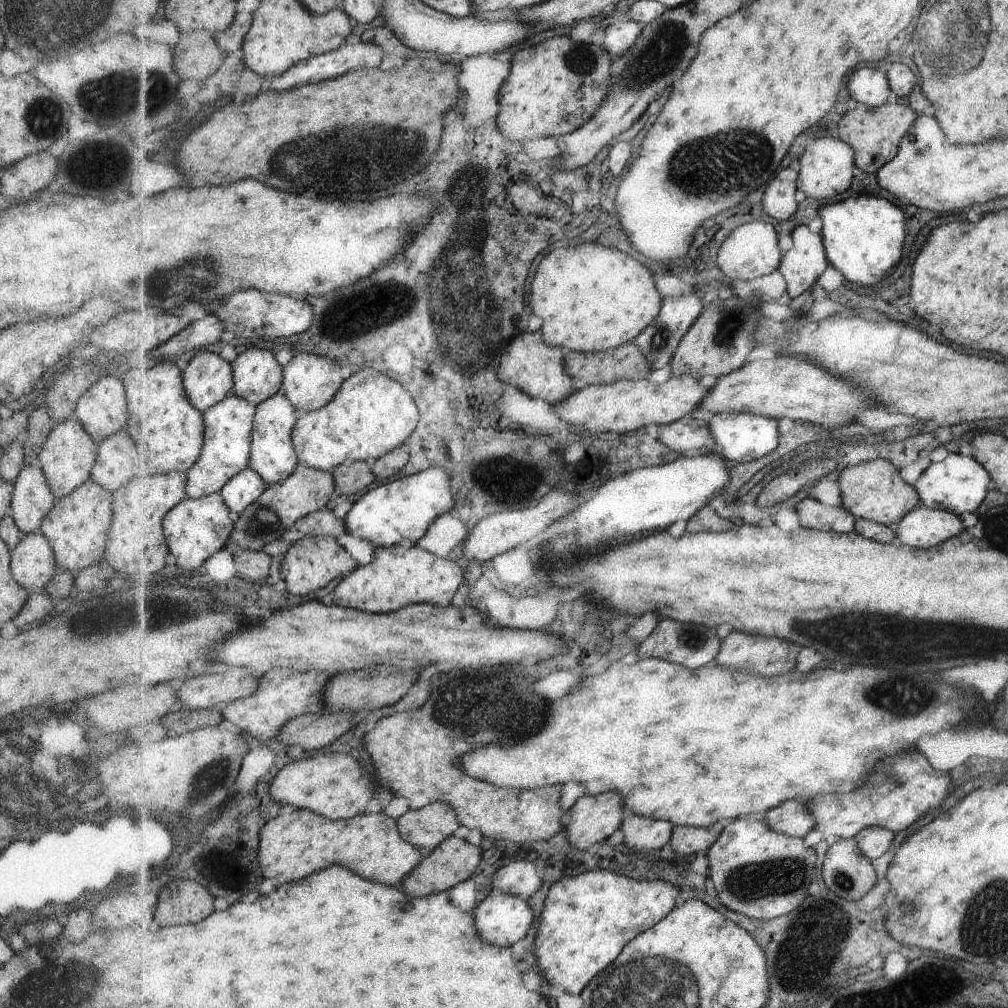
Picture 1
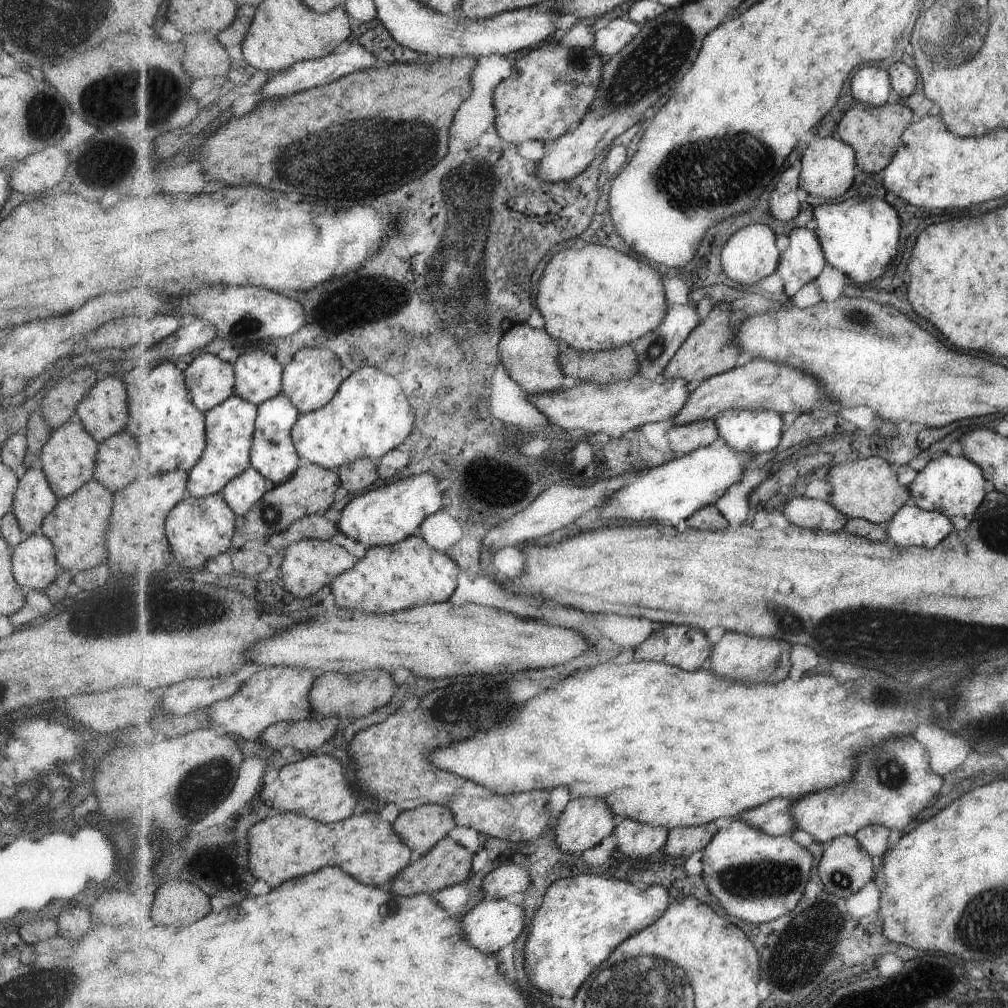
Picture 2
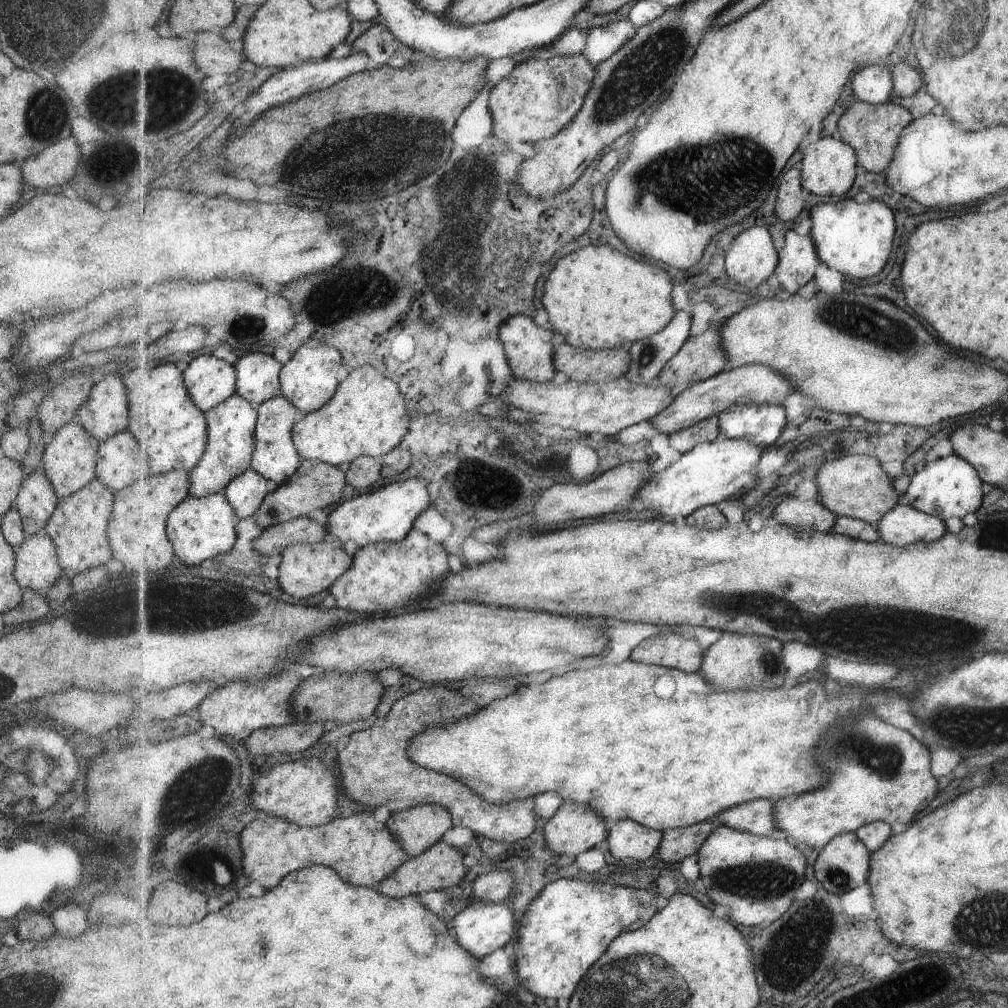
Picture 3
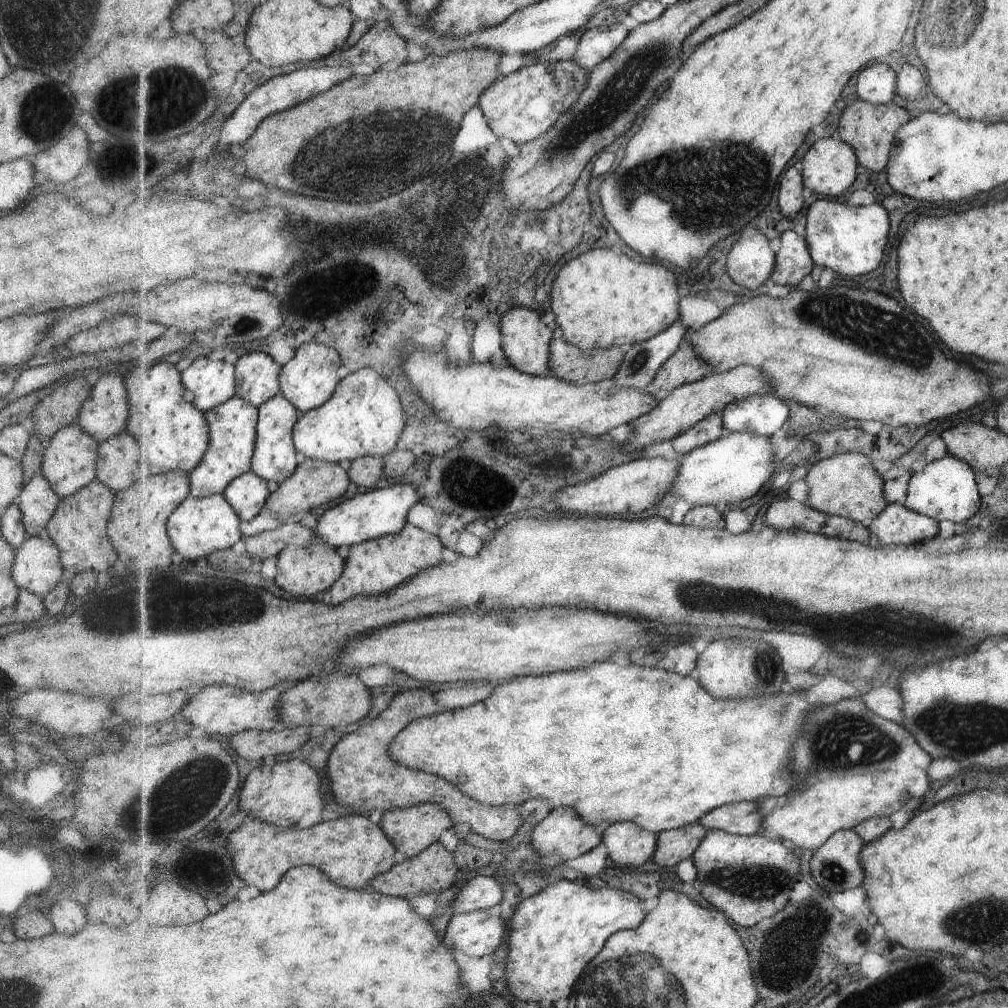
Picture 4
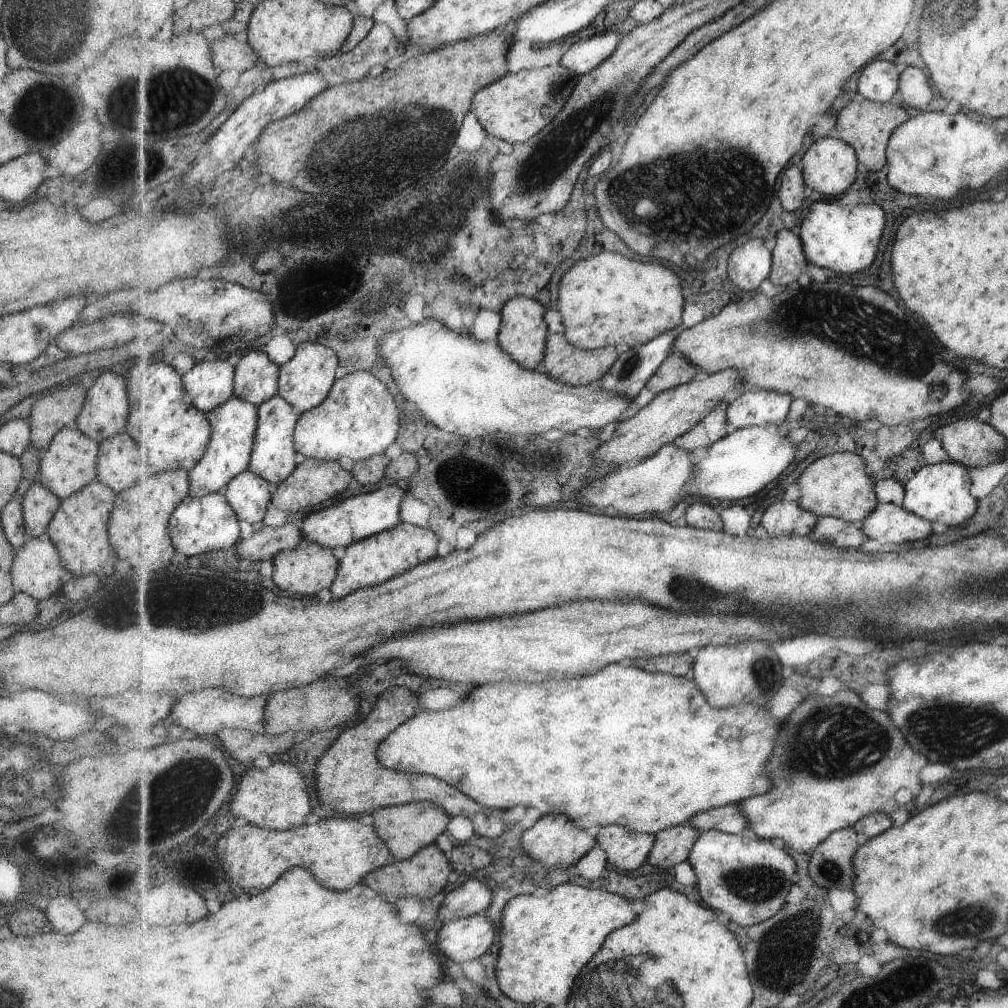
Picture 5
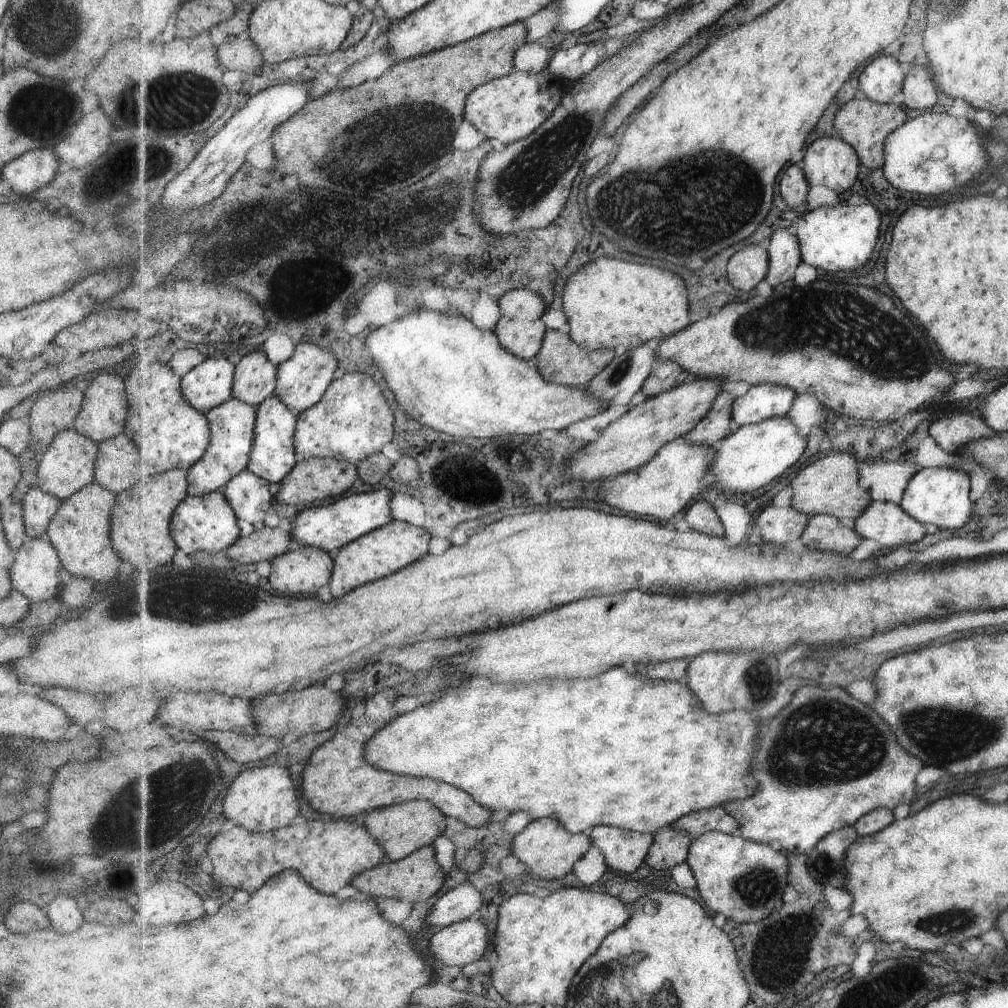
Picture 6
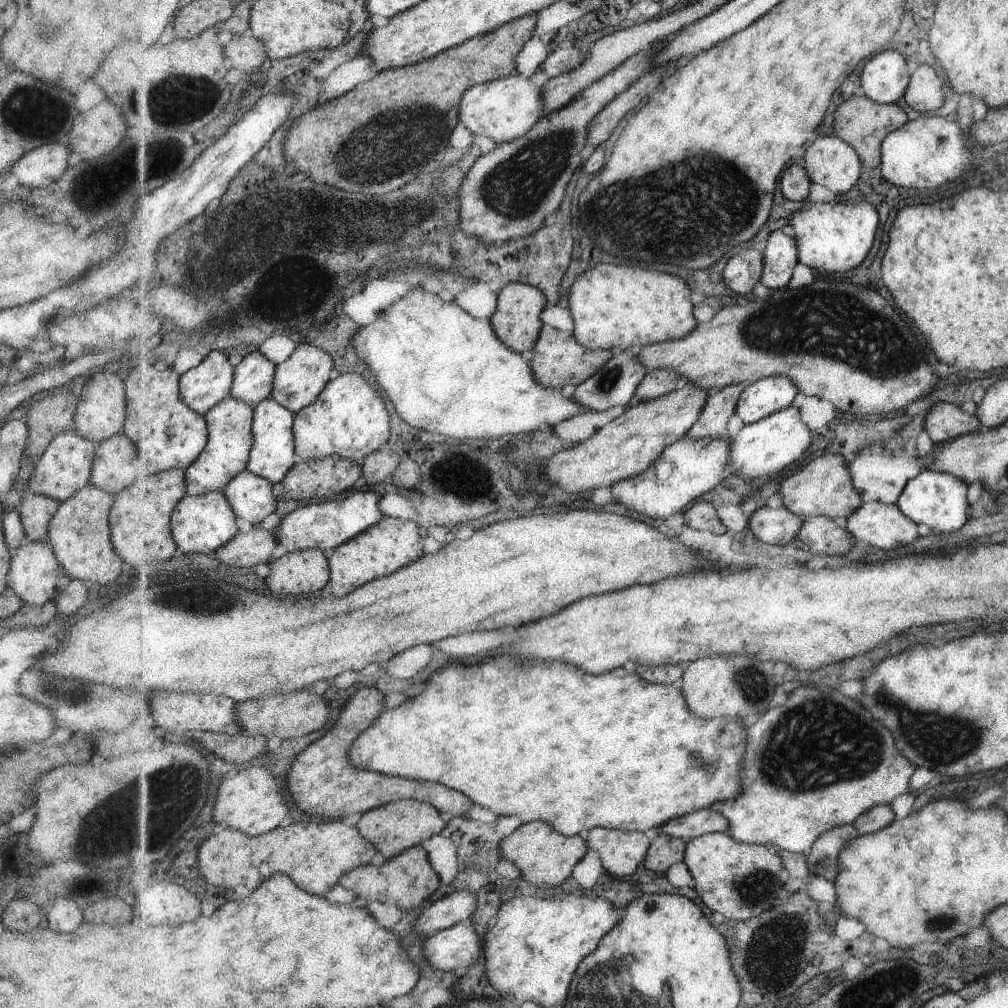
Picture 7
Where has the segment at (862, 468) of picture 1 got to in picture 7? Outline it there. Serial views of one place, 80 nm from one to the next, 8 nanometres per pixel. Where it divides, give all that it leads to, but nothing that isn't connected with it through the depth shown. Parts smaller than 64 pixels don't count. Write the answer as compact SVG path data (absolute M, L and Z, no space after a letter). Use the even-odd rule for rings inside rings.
M831 453L814 458L802 470L782 480L777 491L780 493L782 506L806 519L827 516L841 522L849 520L865 502L854 487L848 464L843 456Z

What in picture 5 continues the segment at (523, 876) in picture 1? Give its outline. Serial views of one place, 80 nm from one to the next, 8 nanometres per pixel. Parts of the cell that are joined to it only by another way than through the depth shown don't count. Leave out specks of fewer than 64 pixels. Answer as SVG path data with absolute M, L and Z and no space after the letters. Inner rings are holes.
M478 878L465 880L445 896L437 920L448 923L463 916L478 915L489 908L491 901L492 892L485 883Z

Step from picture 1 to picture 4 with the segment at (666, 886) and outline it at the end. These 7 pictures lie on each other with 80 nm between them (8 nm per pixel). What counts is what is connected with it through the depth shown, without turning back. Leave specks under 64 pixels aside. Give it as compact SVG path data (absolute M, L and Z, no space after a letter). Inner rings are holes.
M553 879L549 887L530 896L515 909L509 922L508 989L525 1002L551 1002L569 998L588 964L616 932L637 928L646 913L633 893L612 888L590 888L565 879Z

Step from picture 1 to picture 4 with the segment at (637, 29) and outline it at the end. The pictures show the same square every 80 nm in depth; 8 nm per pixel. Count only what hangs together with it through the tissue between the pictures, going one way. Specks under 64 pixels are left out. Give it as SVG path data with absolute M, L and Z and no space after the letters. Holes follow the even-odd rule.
M621 23L600 24L584 31L578 50L572 59L577 65L592 71L598 64L607 60L630 35L630 30Z

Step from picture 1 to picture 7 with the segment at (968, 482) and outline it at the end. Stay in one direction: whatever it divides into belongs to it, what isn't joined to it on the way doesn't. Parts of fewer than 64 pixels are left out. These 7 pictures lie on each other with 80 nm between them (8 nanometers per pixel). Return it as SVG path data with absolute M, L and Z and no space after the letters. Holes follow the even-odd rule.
M923 469L919 476L907 483L897 504L912 521L925 524L933 532L955 532L967 524L970 515L969 490L969 484L959 477Z

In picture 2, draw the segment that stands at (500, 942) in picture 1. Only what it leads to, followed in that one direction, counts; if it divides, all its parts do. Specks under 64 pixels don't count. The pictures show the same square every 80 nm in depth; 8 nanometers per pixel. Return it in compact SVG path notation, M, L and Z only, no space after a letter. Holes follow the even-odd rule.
M484 898L462 917L464 937L471 946L485 954L495 954L503 946L515 942L525 928L525 911L521 905L515 905L505 899Z

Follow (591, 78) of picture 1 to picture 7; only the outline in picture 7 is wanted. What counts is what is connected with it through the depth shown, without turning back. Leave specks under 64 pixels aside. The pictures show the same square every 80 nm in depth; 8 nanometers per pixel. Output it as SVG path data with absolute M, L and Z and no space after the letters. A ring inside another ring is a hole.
M517 73L504 79L480 83L469 88L462 96L459 124L465 125L473 134L488 136L499 144L515 140L543 118L542 96L543 86L535 86L528 77Z

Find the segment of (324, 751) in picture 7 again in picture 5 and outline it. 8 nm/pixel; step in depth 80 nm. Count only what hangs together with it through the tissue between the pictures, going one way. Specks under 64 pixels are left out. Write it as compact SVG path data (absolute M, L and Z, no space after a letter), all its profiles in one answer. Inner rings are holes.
M393 685L377 698L365 719L346 726L338 739L318 760L315 772L317 806L333 808L345 814L373 815L379 807L398 807L407 803L431 801L444 808L451 817L467 817L471 820L475 832L489 838L501 836L509 825L501 823L498 809L479 804L452 787L445 779L388 769L379 762L378 746L401 724L423 711L417 697L417 694L411 694L405 687Z

